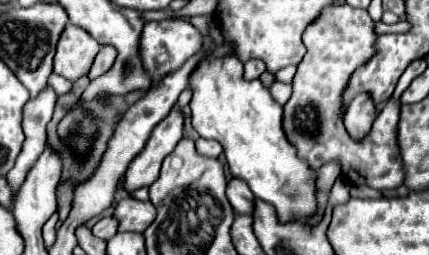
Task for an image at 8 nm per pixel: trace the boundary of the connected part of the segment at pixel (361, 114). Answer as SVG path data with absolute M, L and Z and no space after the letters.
M362 94L362 96L356 96L346 108L344 126L354 140L362 140L370 132L374 118L376 118L374 102L370 102L370 96Z

